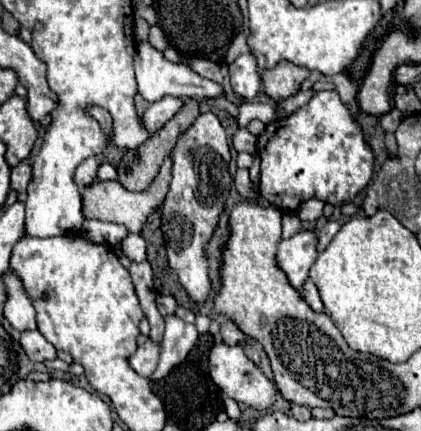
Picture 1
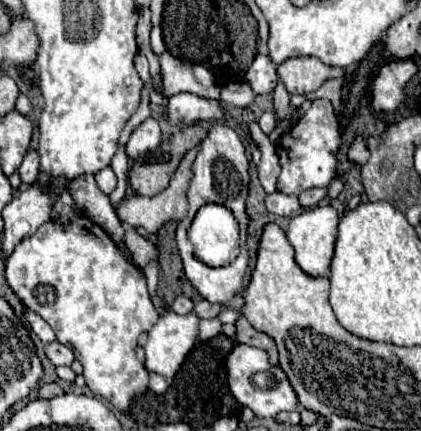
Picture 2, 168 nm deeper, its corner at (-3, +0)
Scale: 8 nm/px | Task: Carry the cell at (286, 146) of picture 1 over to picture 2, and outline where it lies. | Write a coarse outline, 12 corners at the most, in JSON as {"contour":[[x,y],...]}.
{"contour":[[315,99],[277,143],[277,189],[299,195],[335,177],[341,133]]}

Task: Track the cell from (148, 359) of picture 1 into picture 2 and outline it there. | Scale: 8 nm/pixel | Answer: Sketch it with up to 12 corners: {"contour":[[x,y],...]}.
{"contour":[[165,311],[149,331],[145,369],[173,379],[199,337],[195,311]]}

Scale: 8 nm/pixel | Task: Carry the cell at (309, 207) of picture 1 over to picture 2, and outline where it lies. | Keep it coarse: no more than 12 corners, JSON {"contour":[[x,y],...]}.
{"contour":[[307,189],[299,195],[303,207],[317,205],[327,189]]}

